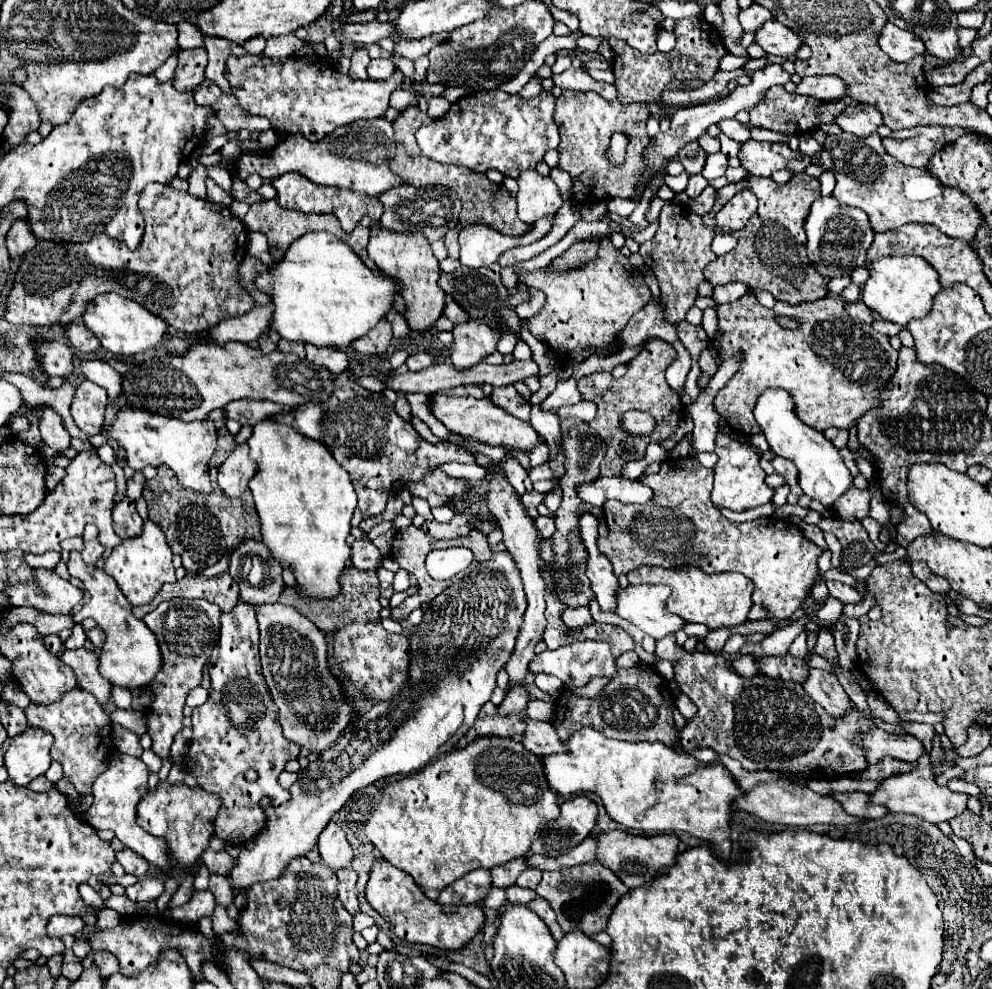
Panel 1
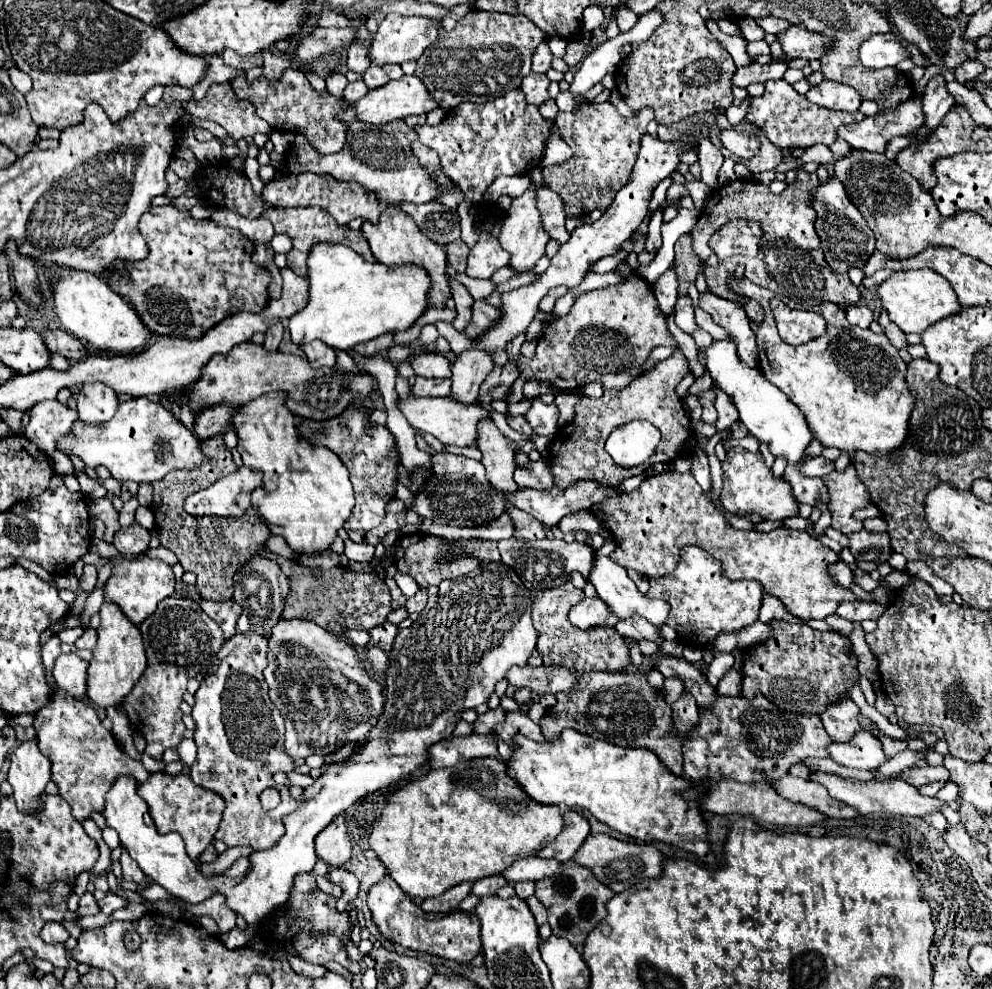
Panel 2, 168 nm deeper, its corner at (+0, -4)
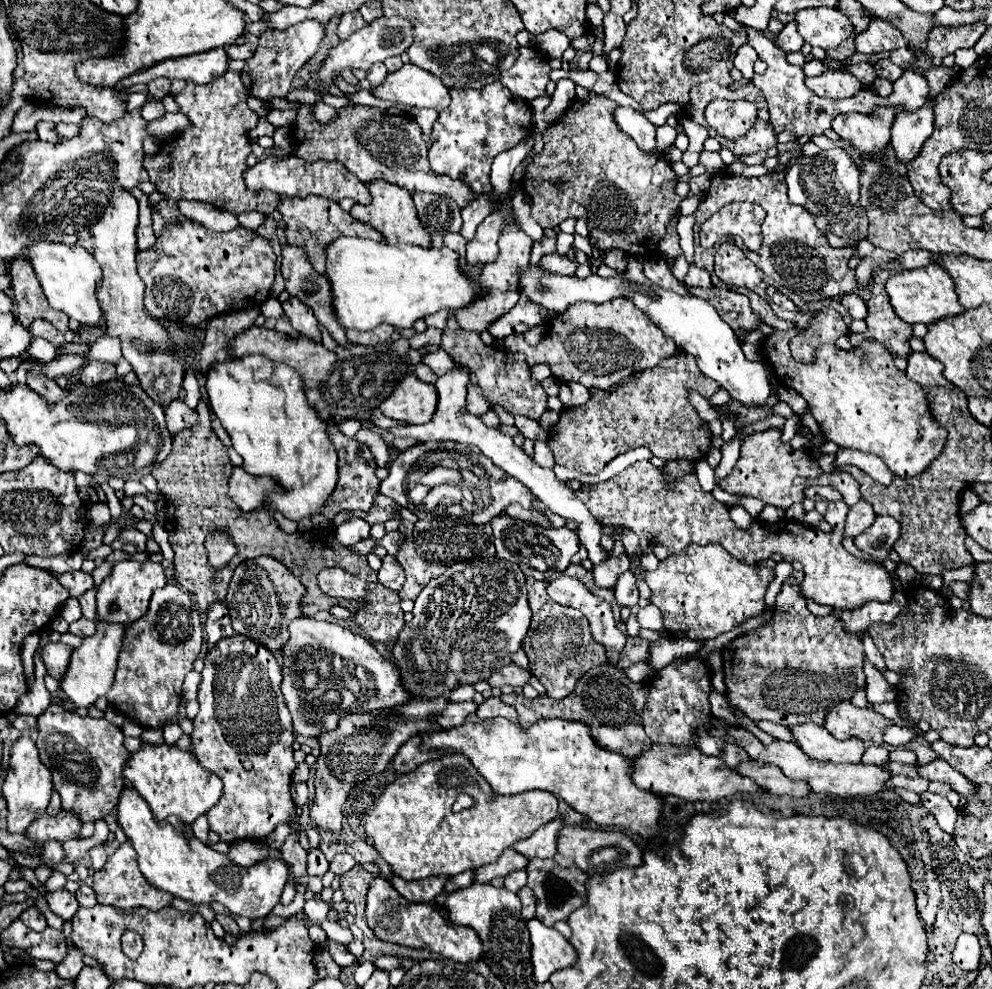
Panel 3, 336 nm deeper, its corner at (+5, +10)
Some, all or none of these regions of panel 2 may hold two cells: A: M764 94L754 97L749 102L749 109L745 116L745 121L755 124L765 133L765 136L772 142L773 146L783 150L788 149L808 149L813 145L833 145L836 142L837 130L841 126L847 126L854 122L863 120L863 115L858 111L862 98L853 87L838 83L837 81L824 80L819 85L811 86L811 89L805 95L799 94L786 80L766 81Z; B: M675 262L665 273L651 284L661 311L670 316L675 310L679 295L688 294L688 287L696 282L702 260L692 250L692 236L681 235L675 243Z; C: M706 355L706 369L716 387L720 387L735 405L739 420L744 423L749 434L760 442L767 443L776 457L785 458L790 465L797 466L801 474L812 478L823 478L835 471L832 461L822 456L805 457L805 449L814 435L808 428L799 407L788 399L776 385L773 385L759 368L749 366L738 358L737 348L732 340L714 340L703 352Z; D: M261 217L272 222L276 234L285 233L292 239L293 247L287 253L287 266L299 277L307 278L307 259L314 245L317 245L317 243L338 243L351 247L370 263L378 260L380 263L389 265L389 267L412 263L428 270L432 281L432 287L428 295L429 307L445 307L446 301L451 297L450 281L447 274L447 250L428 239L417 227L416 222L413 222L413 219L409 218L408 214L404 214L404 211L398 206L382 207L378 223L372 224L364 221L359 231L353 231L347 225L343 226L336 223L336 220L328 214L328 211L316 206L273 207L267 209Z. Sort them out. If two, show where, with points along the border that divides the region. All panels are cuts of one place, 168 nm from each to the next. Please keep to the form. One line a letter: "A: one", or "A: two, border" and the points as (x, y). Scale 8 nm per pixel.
A: two, border (805, 95), (810, 102), (816, 105), (833, 110), (857, 111)
B: two, border (675, 262), (674, 272), (678, 281), (677, 292), (679, 294)
C: one
D: two, border (359, 231), (367, 241), (371, 253), (376, 259)

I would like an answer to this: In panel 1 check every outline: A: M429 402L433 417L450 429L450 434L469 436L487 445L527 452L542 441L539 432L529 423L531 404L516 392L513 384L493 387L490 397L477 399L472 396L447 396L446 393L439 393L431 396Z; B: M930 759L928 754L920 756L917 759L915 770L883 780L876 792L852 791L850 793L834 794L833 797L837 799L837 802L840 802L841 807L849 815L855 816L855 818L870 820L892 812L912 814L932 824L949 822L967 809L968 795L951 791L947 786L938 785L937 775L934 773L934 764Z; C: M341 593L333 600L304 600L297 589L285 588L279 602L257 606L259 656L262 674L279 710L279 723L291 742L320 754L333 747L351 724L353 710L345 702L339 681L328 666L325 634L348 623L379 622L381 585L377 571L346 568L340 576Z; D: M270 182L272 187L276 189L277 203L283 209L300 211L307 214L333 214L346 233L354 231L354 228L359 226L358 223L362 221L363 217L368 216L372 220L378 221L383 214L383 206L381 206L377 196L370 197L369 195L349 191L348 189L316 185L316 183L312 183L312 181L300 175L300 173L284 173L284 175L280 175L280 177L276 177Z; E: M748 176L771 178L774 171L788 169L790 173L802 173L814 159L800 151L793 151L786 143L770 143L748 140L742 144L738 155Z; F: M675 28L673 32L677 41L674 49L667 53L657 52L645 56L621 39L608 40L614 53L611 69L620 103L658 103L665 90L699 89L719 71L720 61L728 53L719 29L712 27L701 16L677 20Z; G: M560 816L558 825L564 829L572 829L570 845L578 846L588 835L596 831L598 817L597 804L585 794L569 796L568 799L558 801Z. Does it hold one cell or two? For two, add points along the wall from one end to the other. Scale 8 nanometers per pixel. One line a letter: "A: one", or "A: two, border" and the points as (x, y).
A: two, border (489, 397), (497, 406), (501, 406), (509, 413), (528, 422)
B: two, border (871, 793), (868, 799), (883, 804), (889, 811)
C: two, border (278, 602), (293, 606), (324, 634)
D: one
E: one
F: one
G: one

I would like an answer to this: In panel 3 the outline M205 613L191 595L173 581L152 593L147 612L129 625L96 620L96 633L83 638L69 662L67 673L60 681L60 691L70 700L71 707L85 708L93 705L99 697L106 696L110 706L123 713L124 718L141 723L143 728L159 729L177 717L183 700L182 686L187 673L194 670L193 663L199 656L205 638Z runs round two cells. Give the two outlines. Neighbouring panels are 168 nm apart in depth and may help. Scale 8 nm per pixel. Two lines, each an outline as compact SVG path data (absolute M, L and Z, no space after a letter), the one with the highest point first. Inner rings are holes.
M169 580L162 588L156 588L145 615L126 626L123 645L119 652L118 669L111 690L106 696L110 706L123 713L124 718L133 719L147 729L162 728L166 723L170 723L171 719L175 719L183 700L182 686L185 676L194 670L193 663L203 645L204 618L205 613L199 610L194 598L173 581Z
M96 620L96 633L83 638L69 662L67 673L60 681L60 691L70 700L71 707L85 708L93 705L99 697L107 696L118 669L119 652L123 645L126 625Z

